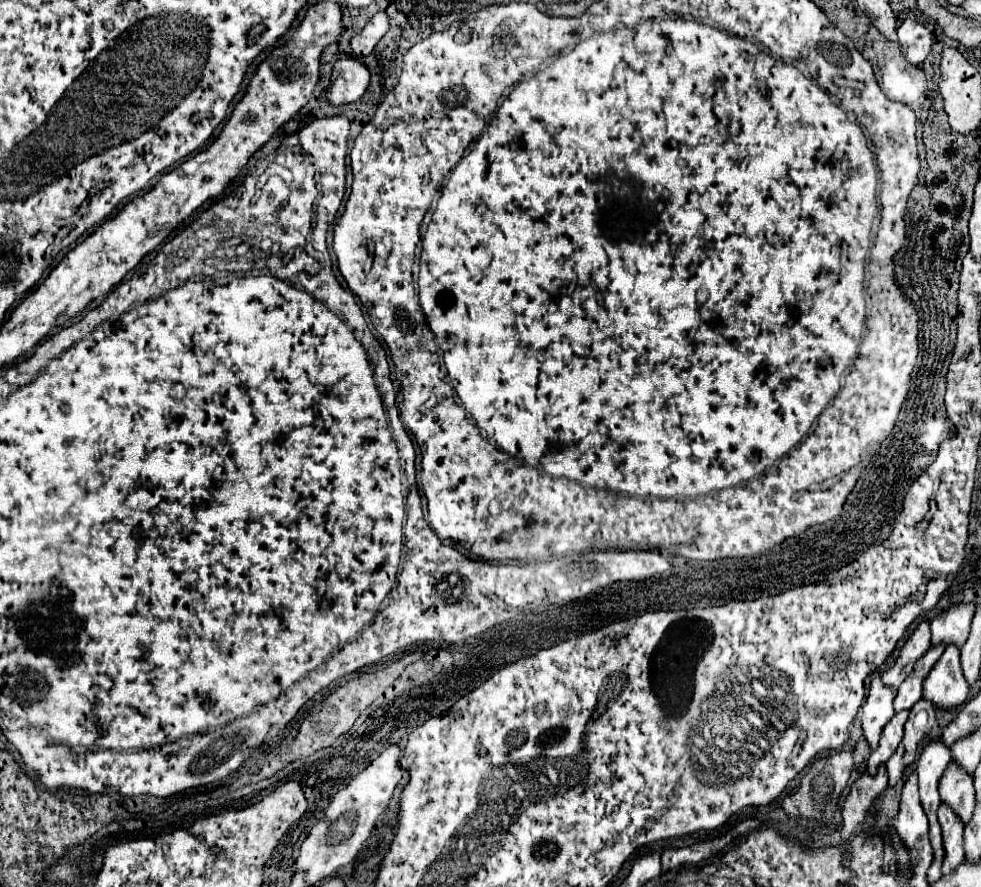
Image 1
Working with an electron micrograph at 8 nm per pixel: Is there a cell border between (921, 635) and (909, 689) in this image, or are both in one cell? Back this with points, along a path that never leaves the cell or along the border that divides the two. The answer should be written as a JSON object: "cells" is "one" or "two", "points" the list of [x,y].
{"cells":"two","points":[[897,688],[913,670],[918,658],[921,658],[930,649],[931,645]]}

